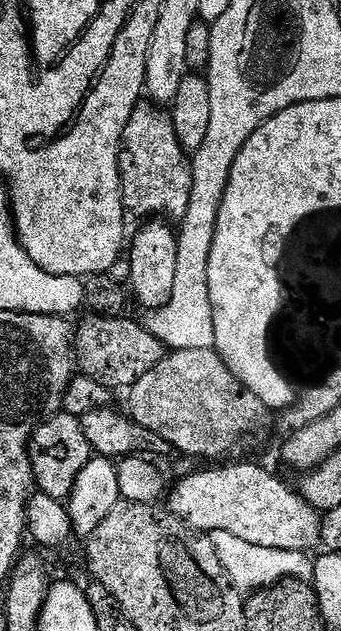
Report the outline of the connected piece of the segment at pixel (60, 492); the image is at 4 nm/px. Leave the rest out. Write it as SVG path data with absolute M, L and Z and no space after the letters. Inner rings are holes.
M63 411L37 425L28 444L28 454L35 488L39 492L50 495L50 499L63 502L67 502L71 497L74 483L82 467L86 467L94 456L90 443L86 439L86 431L82 431L80 418Z

